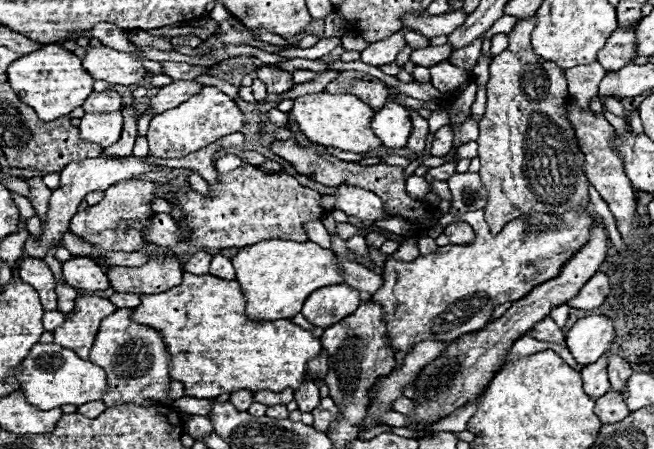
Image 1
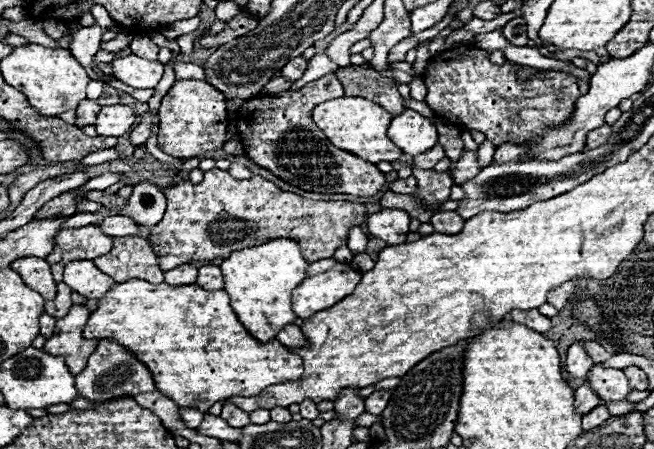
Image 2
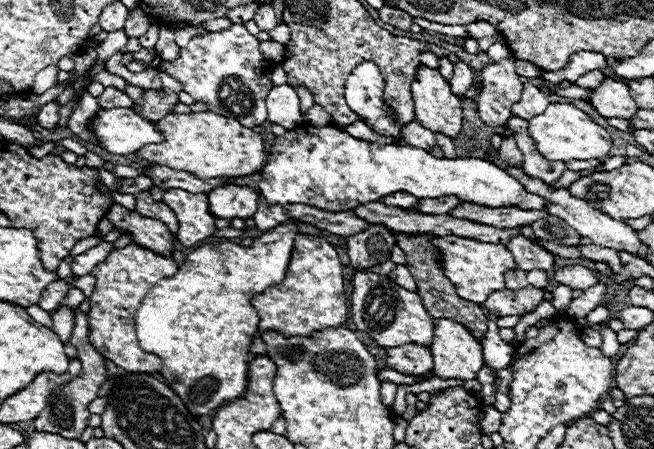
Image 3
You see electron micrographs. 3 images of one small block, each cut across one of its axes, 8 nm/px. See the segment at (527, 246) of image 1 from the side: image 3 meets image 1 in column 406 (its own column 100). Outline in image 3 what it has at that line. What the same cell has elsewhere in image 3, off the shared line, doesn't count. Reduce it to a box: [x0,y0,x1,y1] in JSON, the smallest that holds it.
[88,244,178,372]

